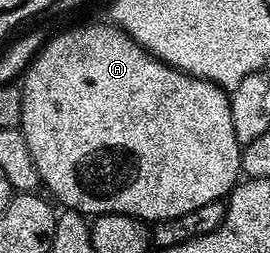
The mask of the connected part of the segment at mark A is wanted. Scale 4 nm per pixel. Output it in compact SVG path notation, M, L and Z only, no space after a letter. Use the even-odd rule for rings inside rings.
M84 24L81 28L68 28L60 32L52 41L45 43L40 53L29 65L22 76L24 97L22 98L22 122L20 132L26 138L26 146L30 146L30 158L34 158L34 166L40 175L41 185L49 188L64 203L65 209L95 218L106 212L117 212L134 216L145 222L157 220L176 220L180 216L190 214L206 202L224 200L241 179L240 154L242 145L234 134L234 123L231 117L229 93L216 84L201 77L190 76L176 68L165 64L138 42L134 42L115 24Z

